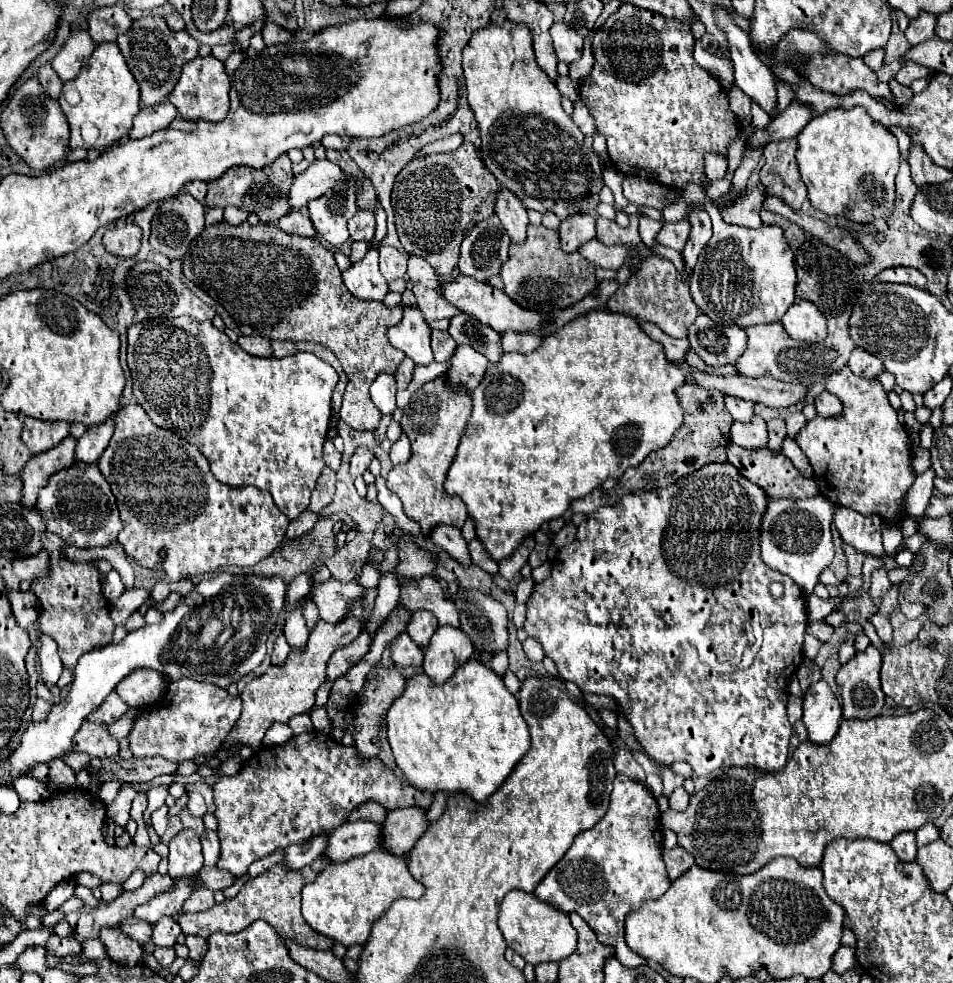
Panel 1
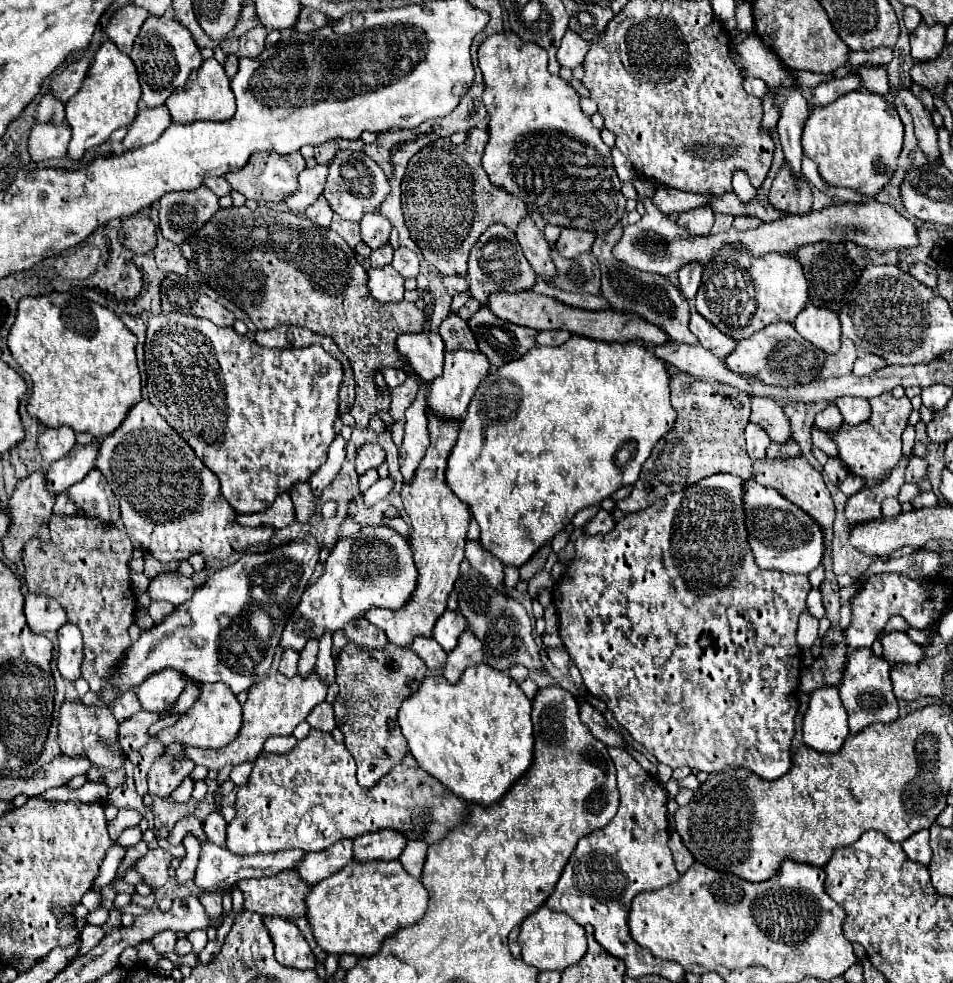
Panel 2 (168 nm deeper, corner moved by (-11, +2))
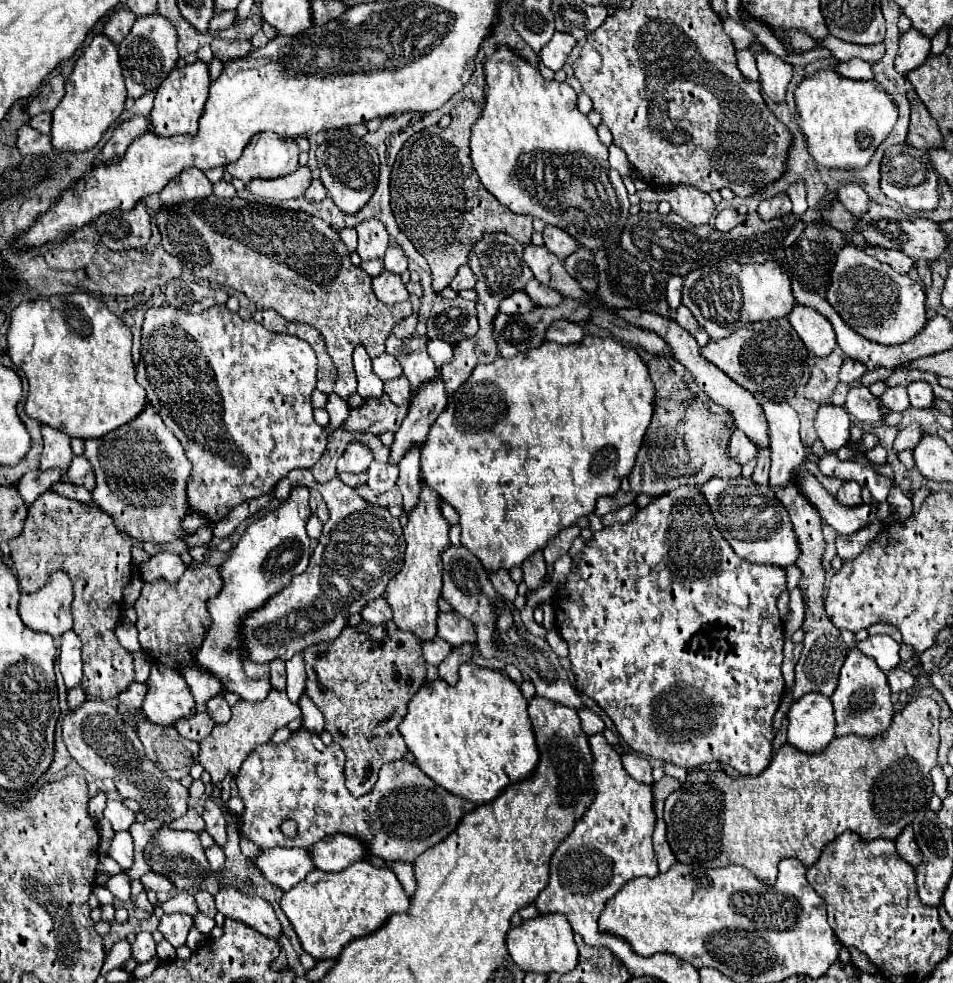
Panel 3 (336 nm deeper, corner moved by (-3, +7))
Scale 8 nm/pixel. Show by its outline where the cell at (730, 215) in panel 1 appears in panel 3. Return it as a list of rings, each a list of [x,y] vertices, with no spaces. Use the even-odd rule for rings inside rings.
[[[726,207],[726,209],[722,209],[718,215],[716,215],[716,223],[714,223],[714,227],[718,229],[718,231],[730,231],[730,229],[734,229],[738,223],[742,223],[744,221],[744,213],[738,213],[736,209],[732,209],[732,207]]]

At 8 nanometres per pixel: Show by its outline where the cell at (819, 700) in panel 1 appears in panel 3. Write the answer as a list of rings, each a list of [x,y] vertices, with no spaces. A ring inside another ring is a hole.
[[[806,693],[788,711],[788,743],[804,753],[820,753],[834,739],[834,711],[822,693]]]

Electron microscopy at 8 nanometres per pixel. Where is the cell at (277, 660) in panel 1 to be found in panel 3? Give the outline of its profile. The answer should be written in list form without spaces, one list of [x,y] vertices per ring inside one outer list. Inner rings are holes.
[[[272,661],[270,663],[270,683],[278,691],[286,689],[286,669],[284,669],[284,661]]]

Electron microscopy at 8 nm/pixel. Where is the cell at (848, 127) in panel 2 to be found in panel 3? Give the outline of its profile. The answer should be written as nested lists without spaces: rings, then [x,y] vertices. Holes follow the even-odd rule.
[[[832,67],[820,69],[818,73],[802,79],[794,91],[798,107],[798,125],[808,141],[808,151],[814,161],[828,169],[854,169],[868,165],[876,147],[886,139],[898,117],[898,107],[892,103],[888,93],[876,81],[854,81],[838,75]]]

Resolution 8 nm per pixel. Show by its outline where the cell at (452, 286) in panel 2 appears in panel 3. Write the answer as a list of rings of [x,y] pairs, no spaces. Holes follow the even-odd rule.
[[[462,265],[462,267],[458,269],[458,273],[456,273],[456,277],[454,277],[452,283],[450,283],[450,287],[452,287],[454,291],[474,289],[474,285],[476,285],[476,275],[472,273],[470,265]]]

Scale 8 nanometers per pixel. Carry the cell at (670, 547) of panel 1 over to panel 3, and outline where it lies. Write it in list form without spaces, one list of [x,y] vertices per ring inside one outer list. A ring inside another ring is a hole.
[[[684,485],[682,489],[674,489],[656,497],[648,507],[638,511],[638,517],[634,517],[634,521],[614,523],[594,533],[594,539],[586,543],[584,553],[578,557],[578,567],[568,577],[566,585],[558,587],[552,599],[552,609],[556,629],[566,639],[570,649],[568,657],[572,663],[572,673],[576,677],[576,687],[606,711],[606,715],[616,725],[618,735],[628,747],[650,759],[674,763],[678,767],[698,767],[710,761],[718,761],[734,767],[740,775],[758,775],[762,773],[762,769],[766,769],[772,757],[772,719],[784,695],[784,679],[780,671],[784,627],[776,609],[776,599],[784,589],[784,569],[778,565],[754,565],[738,559],[738,555],[732,553],[730,545],[718,533],[714,517],[710,515],[710,509],[706,509],[698,487]]]

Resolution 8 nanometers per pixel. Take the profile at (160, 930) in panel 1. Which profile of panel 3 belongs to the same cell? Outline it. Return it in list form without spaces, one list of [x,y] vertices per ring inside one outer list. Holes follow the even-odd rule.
[[[150,931],[138,933],[132,943],[132,957],[136,959],[136,963],[150,961],[154,955],[156,955],[156,943],[152,939],[152,933]]]

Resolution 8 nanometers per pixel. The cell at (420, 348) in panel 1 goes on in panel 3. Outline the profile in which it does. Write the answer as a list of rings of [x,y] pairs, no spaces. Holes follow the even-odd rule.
[[[390,335],[386,339],[386,353],[394,355],[400,361],[404,375],[410,381],[412,393],[416,393],[424,383],[434,381],[440,373],[436,363],[430,359],[426,351],[426,339],[428,337],[418,335],[410,339],[398,339],[396,335]]]

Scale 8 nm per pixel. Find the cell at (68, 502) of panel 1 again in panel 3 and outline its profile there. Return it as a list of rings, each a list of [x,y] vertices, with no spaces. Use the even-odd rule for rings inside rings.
[[[76,455],[68,473],[66,473],[66,479],[72,485],[82,485],[88,491],[92,491],[94,489],[94,473],[90,469],[90,461],[86,461],[84,455]]]

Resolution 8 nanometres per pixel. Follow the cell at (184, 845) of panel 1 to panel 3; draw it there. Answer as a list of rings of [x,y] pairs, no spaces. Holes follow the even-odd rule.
[[[148,871],[146,875],[142,875],[140,877],[140,883],[144,885],[144,889],[146,891],[156,891],[156,893],[160,893],[160,891],[172,891],[174,889],[174,885],[170,885],[168,881],[166,881],[166,877],[162,877],[162,875],[158,875],[158,873],[152,873],[152,871]]]

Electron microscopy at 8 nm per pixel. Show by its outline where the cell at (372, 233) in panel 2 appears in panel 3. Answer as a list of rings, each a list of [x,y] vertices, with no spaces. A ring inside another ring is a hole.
[[[366,219],[358,227],[358,249],[362,261],[368,259],[382,259],[388,249],[388,231],[378,219]]]

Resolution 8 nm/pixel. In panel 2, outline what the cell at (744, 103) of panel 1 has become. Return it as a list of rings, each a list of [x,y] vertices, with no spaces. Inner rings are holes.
[[[746,78],[746,80],[744,80],[744,90],[746,90],[748,94],[760,98],[760,100],[764,100],[766,94],[768,94],[768,86],[766,86],[760,78]]]

